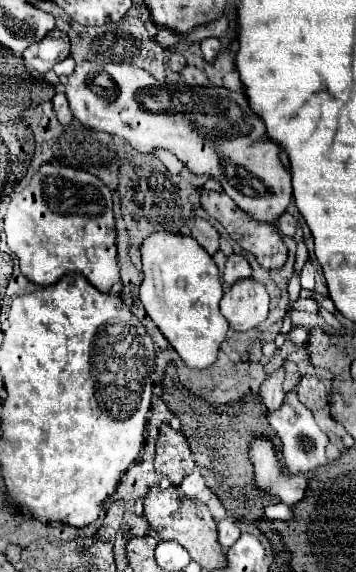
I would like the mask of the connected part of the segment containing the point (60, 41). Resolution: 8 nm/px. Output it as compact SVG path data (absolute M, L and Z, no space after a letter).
M50 31L50 35L46 35L46 39L32 43L24 53L24 61L28 67L36 69L38 73L46 73L50 71L58 61L66 59L70 55L70 41L68 35L64 31Z

